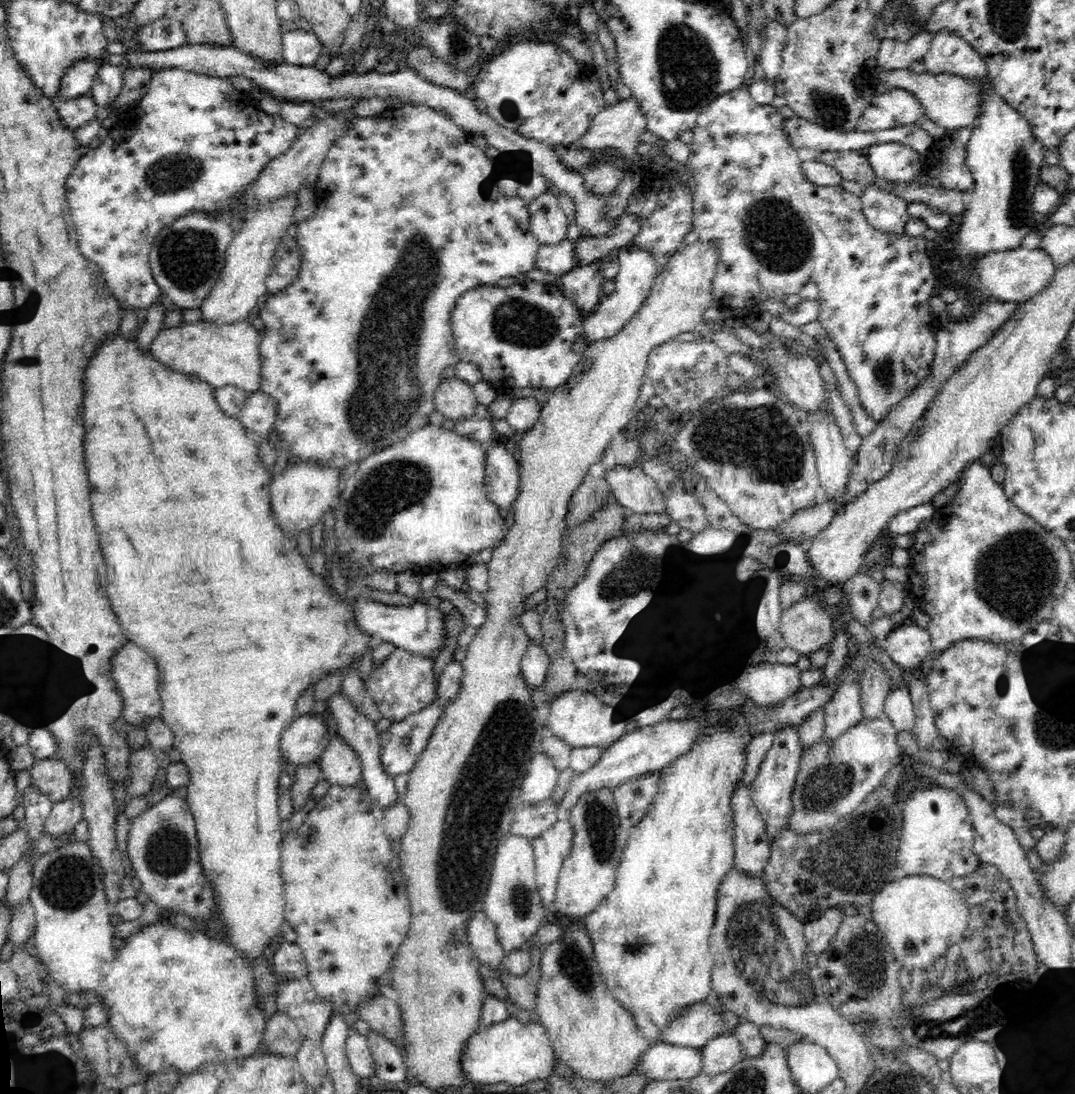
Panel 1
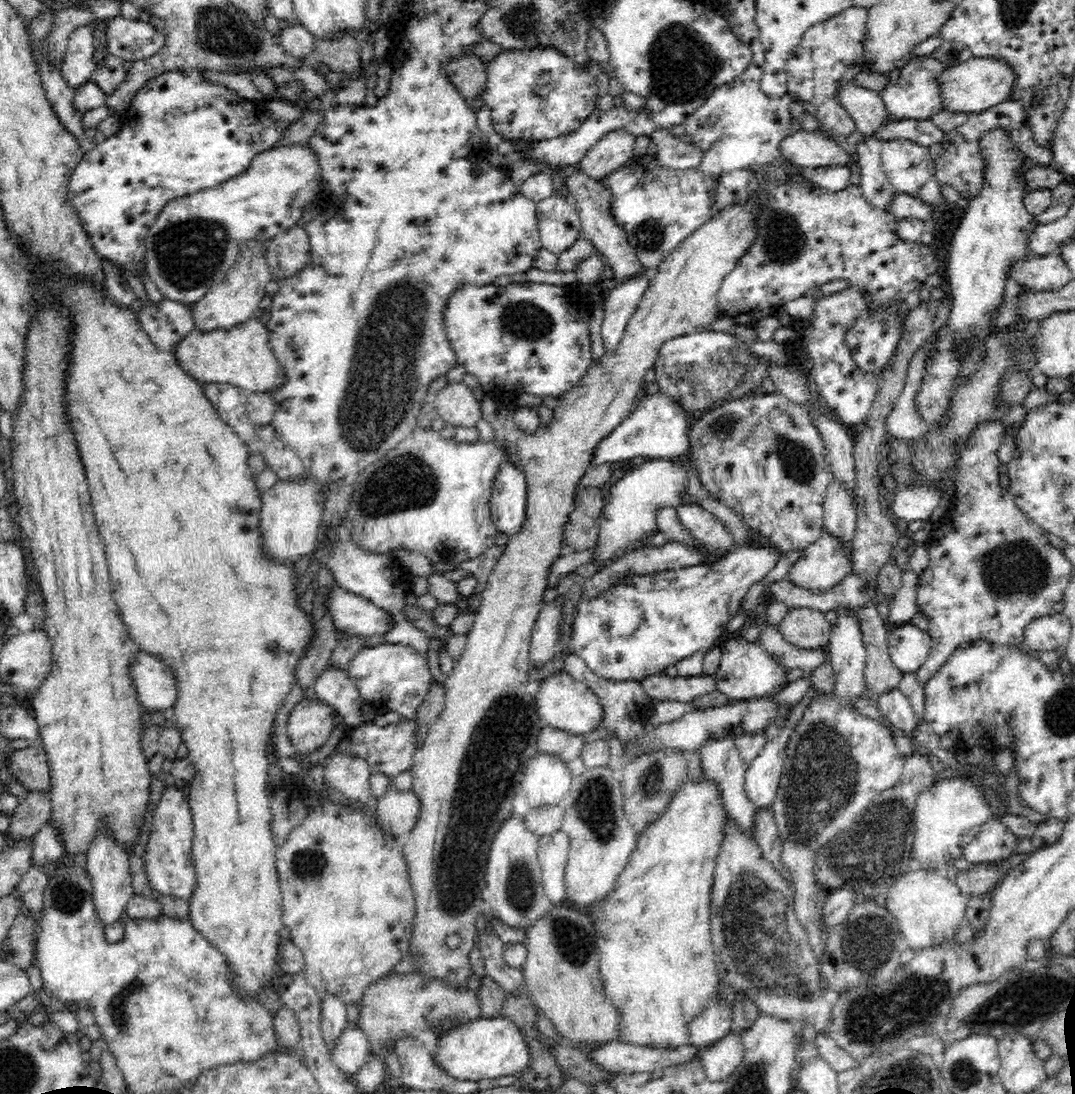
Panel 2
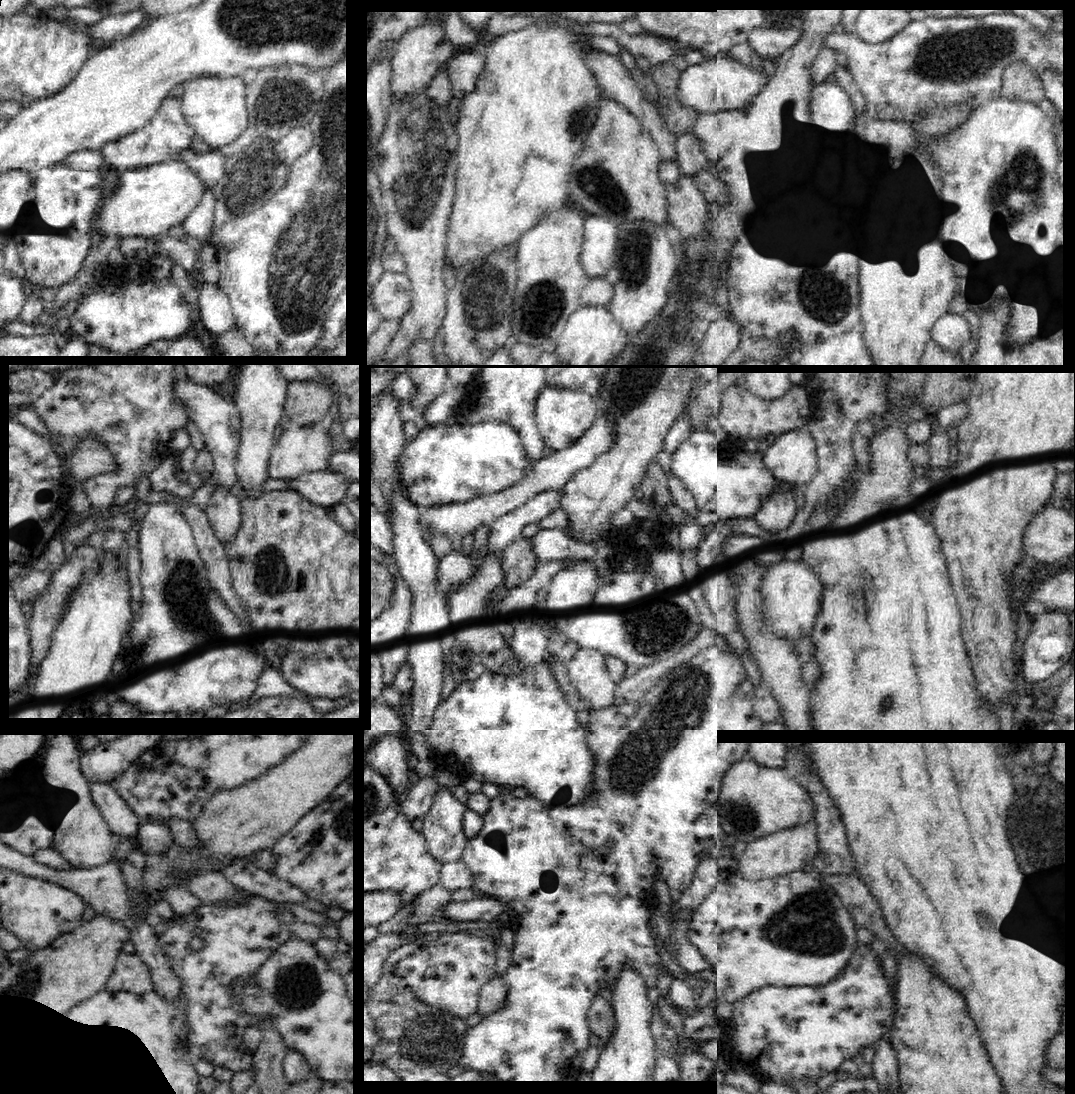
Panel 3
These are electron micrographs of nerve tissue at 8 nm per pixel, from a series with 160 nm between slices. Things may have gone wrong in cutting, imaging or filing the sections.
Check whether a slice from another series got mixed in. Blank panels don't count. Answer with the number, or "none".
none

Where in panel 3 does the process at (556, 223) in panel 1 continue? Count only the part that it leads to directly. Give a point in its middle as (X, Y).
(442, 825)

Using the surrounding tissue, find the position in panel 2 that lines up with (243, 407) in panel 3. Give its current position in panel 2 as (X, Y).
(865, 613)

